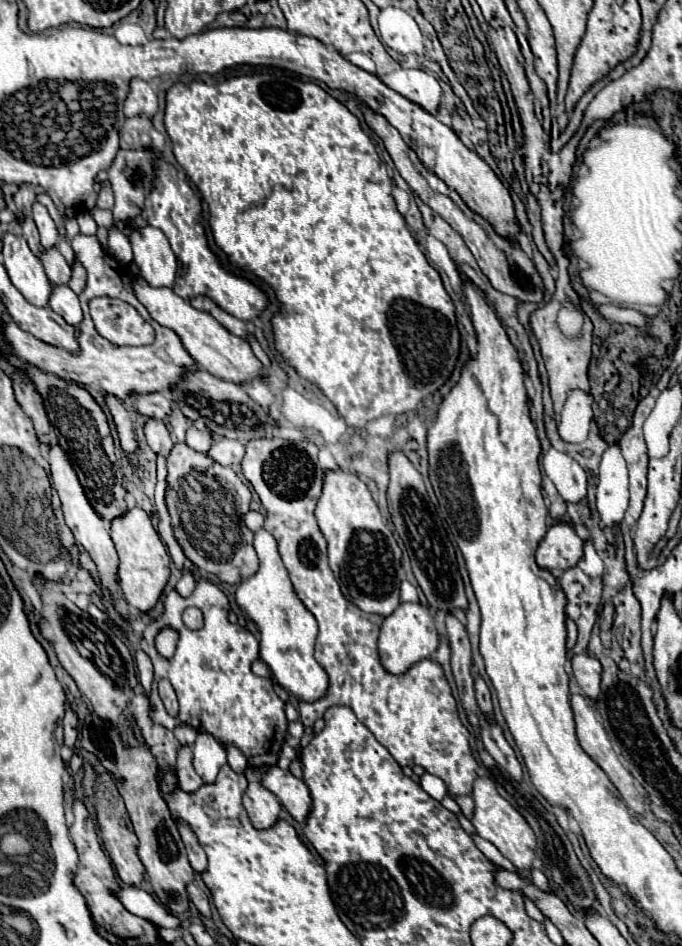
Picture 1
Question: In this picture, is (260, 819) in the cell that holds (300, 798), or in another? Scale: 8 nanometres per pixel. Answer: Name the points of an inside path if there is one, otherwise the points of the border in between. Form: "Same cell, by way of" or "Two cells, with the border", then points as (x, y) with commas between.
Two cells, with the border (269, 768), (267, 772), (265, 772), (265, 774), (261, 776), (260, 783), (269, 792), (272, 792), (277, 797), (277, 800), (282, 804), (283, 808)

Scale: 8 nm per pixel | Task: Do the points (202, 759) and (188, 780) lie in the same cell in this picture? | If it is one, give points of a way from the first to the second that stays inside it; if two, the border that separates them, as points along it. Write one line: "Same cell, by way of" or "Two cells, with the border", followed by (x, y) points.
Two cells, with the border (192, 747), (193, 768), (195, 769), (195, 772), (200, 776), (200, 779), (204, 782), (204, 784)

